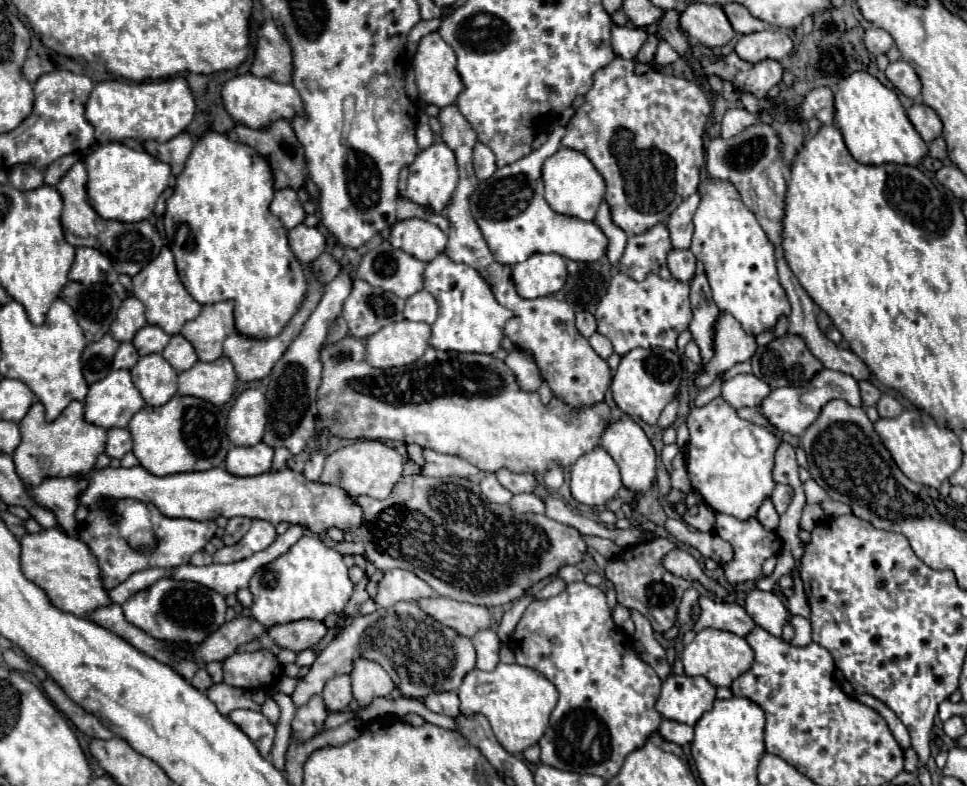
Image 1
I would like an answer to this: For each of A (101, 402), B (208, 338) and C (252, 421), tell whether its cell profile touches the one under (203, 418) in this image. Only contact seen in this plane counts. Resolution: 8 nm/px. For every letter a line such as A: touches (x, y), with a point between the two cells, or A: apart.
A: touches (134, 415)
B: apart
C: touches (225, 430)

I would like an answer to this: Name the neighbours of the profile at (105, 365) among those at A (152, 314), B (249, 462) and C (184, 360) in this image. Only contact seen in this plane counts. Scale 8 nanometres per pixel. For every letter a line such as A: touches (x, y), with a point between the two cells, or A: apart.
A: apart
B: apart
C: apart

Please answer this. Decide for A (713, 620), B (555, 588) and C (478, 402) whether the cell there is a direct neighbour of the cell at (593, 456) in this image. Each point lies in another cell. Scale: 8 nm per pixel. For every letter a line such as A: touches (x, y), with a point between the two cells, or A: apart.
A: apart
B: apart
C: touches (581, 455)

